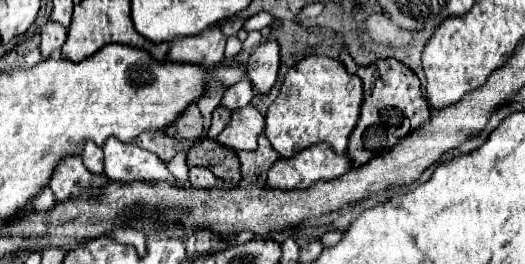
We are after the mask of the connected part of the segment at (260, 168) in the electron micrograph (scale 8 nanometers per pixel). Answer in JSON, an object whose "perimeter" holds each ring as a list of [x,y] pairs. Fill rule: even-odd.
{"perimeter":[[[261,134],[259,136],[259,146],[253,152],[237,152],[239,160],[241,160],[241,174],[243,186],[255,184],[255,182],[265,182],[267,180],[267,172],[273,166],[273,162],[279,158],[279,154],[271,148],[269,140]]]}

